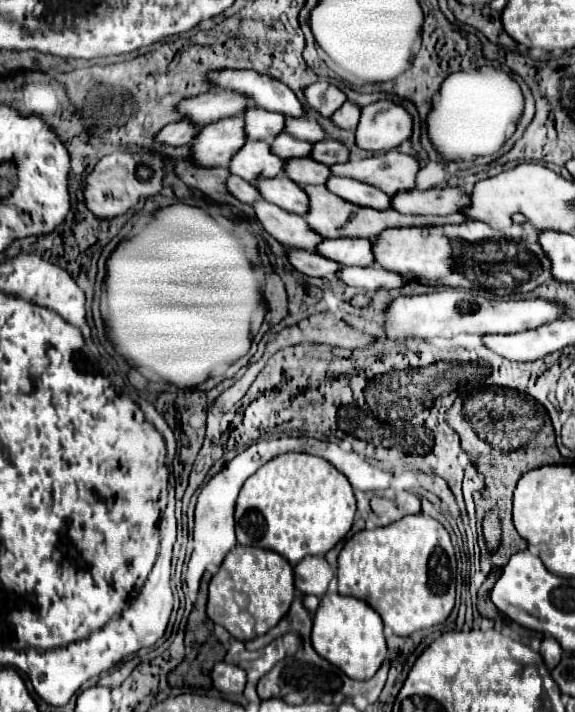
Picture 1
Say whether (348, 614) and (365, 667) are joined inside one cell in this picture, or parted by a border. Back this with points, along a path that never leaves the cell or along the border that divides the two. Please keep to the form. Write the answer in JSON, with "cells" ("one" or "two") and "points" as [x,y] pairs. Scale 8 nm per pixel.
{"cells":"one","points":[[361,663]]}

